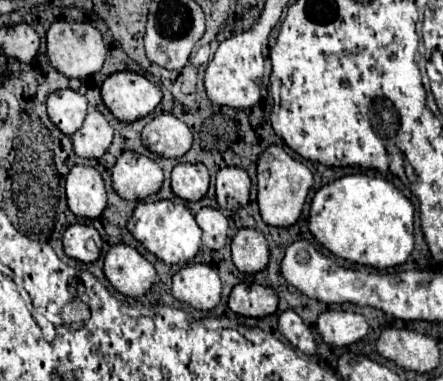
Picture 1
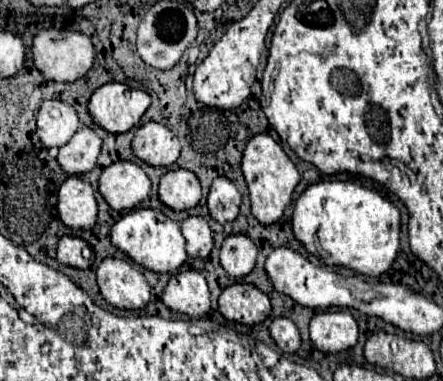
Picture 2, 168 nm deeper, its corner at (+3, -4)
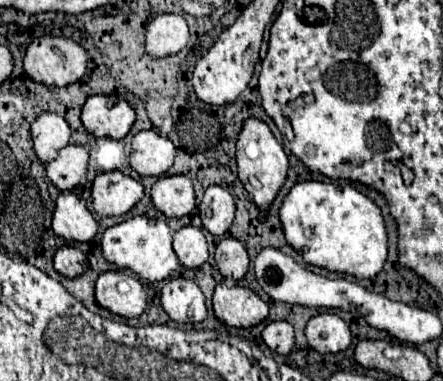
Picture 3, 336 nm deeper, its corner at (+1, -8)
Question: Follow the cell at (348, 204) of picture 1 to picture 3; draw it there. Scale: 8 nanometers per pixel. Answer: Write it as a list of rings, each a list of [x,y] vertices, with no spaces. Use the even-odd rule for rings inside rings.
[[[299,182],[285,196],[279,218],[287,242],[307,264],[355,278],[373,278],[387,262],[389,242],[381,208],[351,184]]]

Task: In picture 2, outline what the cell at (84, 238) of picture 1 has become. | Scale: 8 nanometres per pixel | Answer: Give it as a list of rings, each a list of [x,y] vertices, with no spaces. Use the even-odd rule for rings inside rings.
[[[63,236],[57,246],[57,262],[73,268],[89,268],[93,260],[91,246],[75,236]]]

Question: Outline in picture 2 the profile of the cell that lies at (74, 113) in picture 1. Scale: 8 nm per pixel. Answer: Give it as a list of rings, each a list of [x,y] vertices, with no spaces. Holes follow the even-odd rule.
[[[45,100],[37,112],[37,136],[47,148],[59,148],[67,144],[77,126],[77,112],[67,102]]]

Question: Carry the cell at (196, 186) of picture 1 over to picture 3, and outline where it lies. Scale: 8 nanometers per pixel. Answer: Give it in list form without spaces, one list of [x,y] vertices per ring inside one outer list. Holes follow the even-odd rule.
[[[161,176],[151,188],[151,198],[153,198],[155,208],[169,218],[187,216],[195,208],[195,188],[187,176]]]

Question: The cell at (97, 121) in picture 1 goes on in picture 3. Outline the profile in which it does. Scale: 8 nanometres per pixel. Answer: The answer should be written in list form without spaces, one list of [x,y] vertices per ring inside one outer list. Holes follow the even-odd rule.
[[[69,144],[47,164],[47,176],[59,190],[75,188],[87,174],[89,152],[81,144]]]

